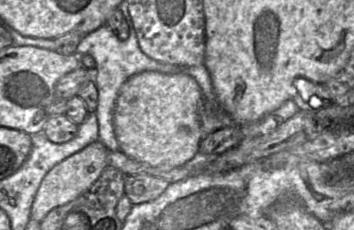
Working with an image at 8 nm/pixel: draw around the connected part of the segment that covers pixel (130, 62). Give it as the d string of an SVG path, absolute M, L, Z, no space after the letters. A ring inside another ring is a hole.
M132 20L131 31L126 40L120 40L116 33L105 24L92 33L83 36L75 54L78 56L89 54L95 59L96 68L93 71L93 79L98 90L98 105L96 110L98 140L109 151L119 151L120 146L115 135L113 123L114 109L119 90L122 84L132 75L144 71L157 71L159 61L148 57L141 50Z

